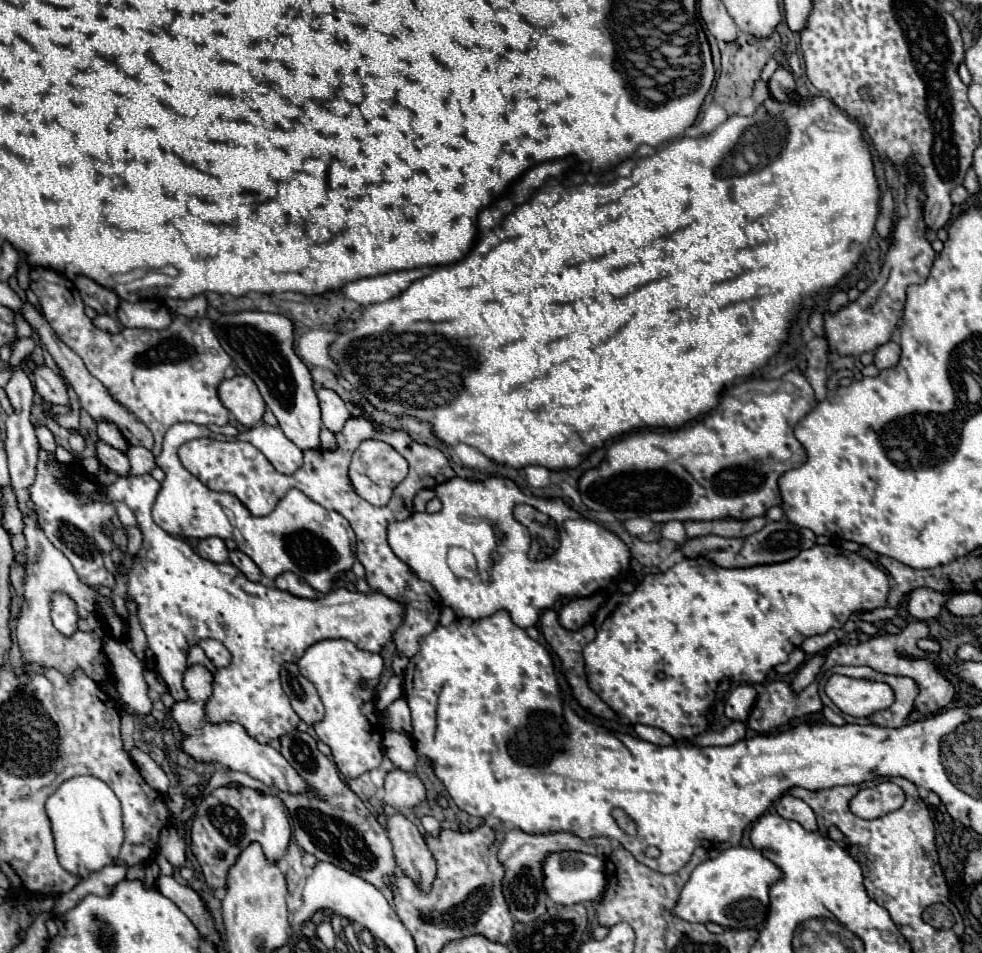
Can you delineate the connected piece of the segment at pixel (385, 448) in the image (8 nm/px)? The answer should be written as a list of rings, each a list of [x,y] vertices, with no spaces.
[[[364,440],[354,452],[350,464],[350,480],[354,490],[374,506],[388,504],[394,488],[406,478],[406,474],[408,474],[408,462],[392,446],[380,440]]]

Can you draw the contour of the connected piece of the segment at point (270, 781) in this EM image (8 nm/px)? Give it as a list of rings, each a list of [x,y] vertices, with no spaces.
[[[190,666],[186,676],[184,676],[184,688],[190,694],[190,700],[186,702],[176,702],[170,710],[170,714],[176,718],[176,722],[180,724],[180,730],[184,734],[182,740],[182,748],[196,760],[202,762],[218,762],[230,770],[238,770],[244,772],[260,782],[264,782],[266,786],[274,786],[282,792],[292,792],[292,794],[316,794],[312,788],[308,788],[308,784],[304,784],[304,778],[284,760],[284,756],[274,750],[268,744],[260,744],[254,738],[250,738],[246,734],[246,730],[240,724],[216,724],[216,726],[200,726],[204,720],[204,702],[210,698],[212,694],[212,672],[204,666]]]

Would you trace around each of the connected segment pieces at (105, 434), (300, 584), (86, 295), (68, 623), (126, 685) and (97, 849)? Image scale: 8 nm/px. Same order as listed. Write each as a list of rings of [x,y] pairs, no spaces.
[[[100,422],[92,434],[112,448],[128,448],[128,442],[122,438],[120,430],[112,422]]]
[[[292,572],[280,574],[276,578],[276,588],[284,590],[284,592],[290,592],[294,596],[300,596],[300,598],[310,598],[310,600],[316,598],[316,592],[306,584],[306,580],[302,580],[300,576],[296,576]]]
[[[76,276],[74,278],[74,286],[78,286],[78,292],[80,292],[80,296],[82,296],[86,306],[94,308],[98,314],[116,316],[120,298],[112,290],[96,284],[94,280],[90,280],[86,276]]]
[[[56,592],[52,594],[50,598],[50,616],[52,616],[52,624],[54,628],[70,638],[76,630],[78,630],[78,610],[76,610],[76,602],[68,596],[68,594],[62,594],[62,592]]]
[[[104,638],[102,650],[108,656],[110,672],[114,678],[114,686],[120,692],[120,702],[124,710],[130,714],[150,714],[152,702],[148,696],[148,686],[144,682],[144,662],[136,658],[136,654],[124,644],[112,638]]]
[[[92,776],[70,778],[48,798],[46,812],[52,822],[56,854],[64,870],[88,878],[92,872],[114,862],[122,846],[124,830],[120,800],[108,784]]]

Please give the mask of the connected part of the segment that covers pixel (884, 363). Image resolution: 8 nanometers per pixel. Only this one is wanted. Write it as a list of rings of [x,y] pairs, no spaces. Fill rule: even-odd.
[[[888,342],[888,344],[882,344],[878,350],[876,350],[876,358],[874,358],[874,364],[878,370],[884,370],[884,368],[892,368],[900,362],[900,346],[896,342]]]

